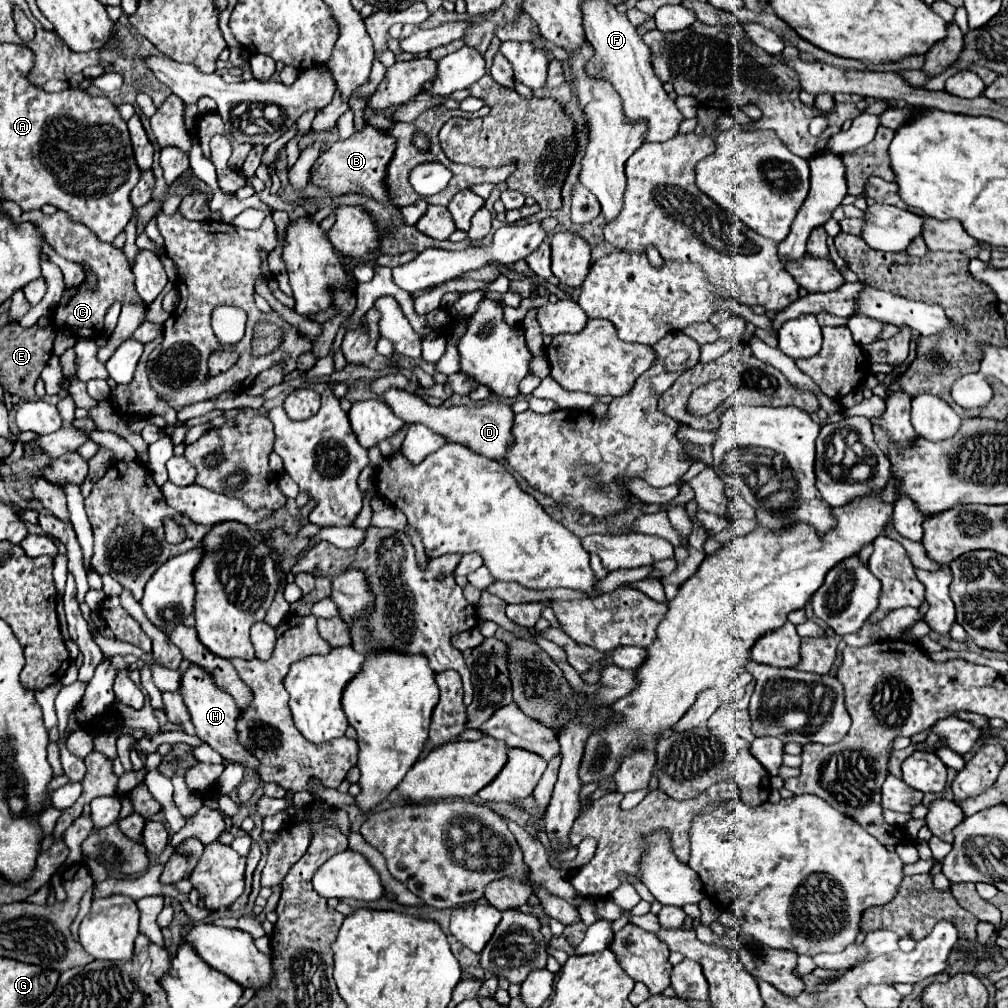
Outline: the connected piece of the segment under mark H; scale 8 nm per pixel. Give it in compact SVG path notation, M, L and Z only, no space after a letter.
M190 664L188 670L180 678L180 694L182 694L182 700L184 700L186 708L188 708L188 712L190 712L196 734L208 746L212 746L218 754L222 754L222 758L226 758L230 762L246 764L246 766L256 770L256 760L252 760L252 756L248 756L248 752L244 752L244 748L240 748L240 744L236 744L238 706L236 706L236 702L232 700L232 696L228 692L218 688L214 676L208 670L204 670L202 666Z

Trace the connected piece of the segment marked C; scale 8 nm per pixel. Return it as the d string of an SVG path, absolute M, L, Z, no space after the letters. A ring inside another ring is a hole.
M4 201L2 210L14 220L14 222L34 222L42 232L44 232L44 240L56 250L58 256L76 262L78 266L84 268L86 272L86 280L80 286L74 288L66 288L58 306L54 308L54 316L52 316L52 324L58 330L66 330L70 334L76 334L78 338L92 338L92 336L100 336L102 328L104 328L104 314L106 308L112 302L122 302L122 304L140 304L140 296L132 284L132 272L130 272L130 262L126 260L124 252L120 248L116 248L110 242L102 242L100 238L96 238L96 234L86 228L80 222L74 222L68 212L64 210L56 210L56 214L47 216L41 210L33 210L24 212L18 204L13 201ZM88 272L94 272L96 276L96 284L94 290L90 290L90 282L88 282Z

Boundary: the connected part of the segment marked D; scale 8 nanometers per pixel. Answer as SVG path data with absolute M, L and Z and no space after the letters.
M390 388L382 392L380 398L406 424L424 424L436 434L440 434L442 438L446 438L448 442L458 442L462 446L468 446L472 452L484 458L506 462L510 446L514 444L512 442L514 440L514 434L512 434L514 412L508 404L492 400L482 406L430 406L422 396L414 392L406 392L402 388Z

